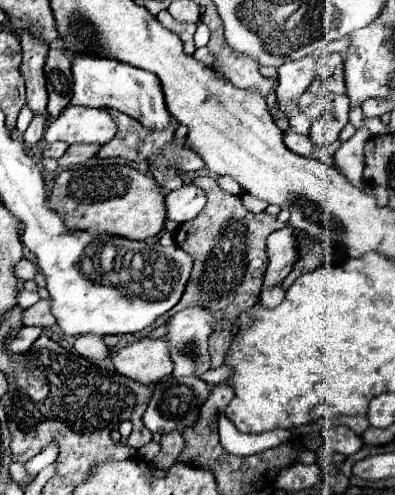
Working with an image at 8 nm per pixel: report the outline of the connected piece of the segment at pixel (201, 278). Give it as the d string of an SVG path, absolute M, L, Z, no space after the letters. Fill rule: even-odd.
M195 177L193 183L207 193L207 205L201 215L197 215L193 221L179 225L179 229L175 231L175 243L195 259L195 267L181 301L171 311L175 315L185 307L205 305L213 309L217 317L221 317L221 323L209 337L211 367L217 369L223 365L229 345L233 341L233 335L229 333L231 321L235 321L241 311L249 309L249 305L255 305L261 295L263 273L269 263L265 241L269 233L283 229L285 223L279 223L267 213L255 215L245 211L241 199L237 195L225 193L213 177Z

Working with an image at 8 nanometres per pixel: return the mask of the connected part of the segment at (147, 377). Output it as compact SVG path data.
M163 337L135 341L113 355L113 365L117 373L139 383L157 383L173 371L173 361L169 359L169 341Z

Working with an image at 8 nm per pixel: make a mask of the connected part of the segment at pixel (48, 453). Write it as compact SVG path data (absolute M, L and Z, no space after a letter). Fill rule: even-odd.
M53 439L53 447L45 447L45 451L41 451L41 453L35 455L33 459L29 459L29 461L25 463L25 467L27 467L29 475L35 477L43 467L47 467L49 463L53 463L55 459L57 459L57 441Z

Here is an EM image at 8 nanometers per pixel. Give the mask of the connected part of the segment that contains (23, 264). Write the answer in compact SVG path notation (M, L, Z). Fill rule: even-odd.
M21 259L21 261L17 263L15 275L17 275L19 279L23 279L23 281L27 281L27 279L35 279L35 275L37 275L37 265L31 263L29 259Z

